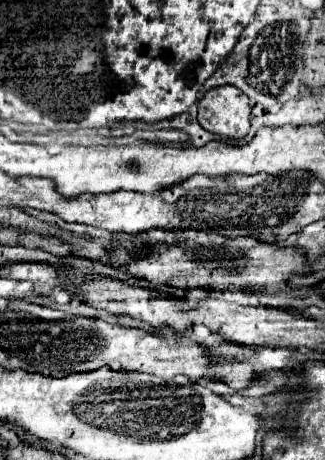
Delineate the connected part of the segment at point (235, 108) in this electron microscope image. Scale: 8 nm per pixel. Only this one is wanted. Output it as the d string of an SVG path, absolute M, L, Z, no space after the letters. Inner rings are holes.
M218 86L198 100L198 122L226 138L244 138L250 130L250 100L236 86Z

